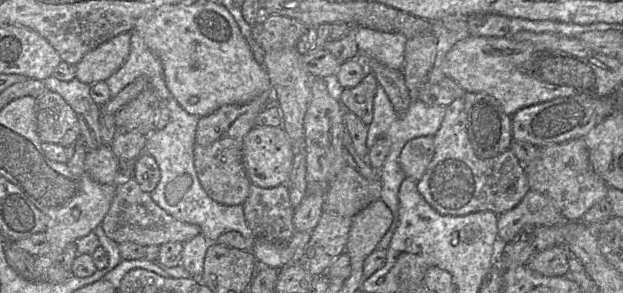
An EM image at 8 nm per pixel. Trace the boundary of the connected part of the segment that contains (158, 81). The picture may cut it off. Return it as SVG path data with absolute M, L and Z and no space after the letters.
M131 32L130 52L124 65L106 83L111 97L116 96L127 85L141 76L146 76L161 99L174 99L164 80L163 67L160 59L145 45L142 38Z

